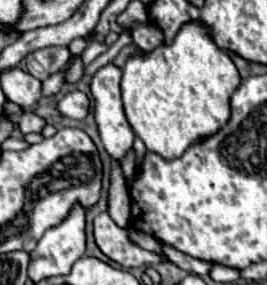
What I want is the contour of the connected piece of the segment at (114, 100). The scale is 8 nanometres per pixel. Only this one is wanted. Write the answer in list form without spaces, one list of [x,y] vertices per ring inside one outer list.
[[[115,65],[101,67],[91,81],[91,97],[95,101],[95,121],[101,133],[101,141],[111,159],[123,163],[127,151],[133,147],[133,131],[125,119],[121,103],[121,69]]]

